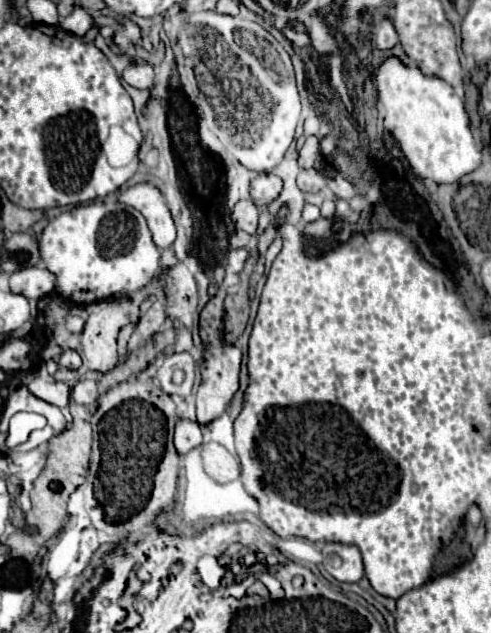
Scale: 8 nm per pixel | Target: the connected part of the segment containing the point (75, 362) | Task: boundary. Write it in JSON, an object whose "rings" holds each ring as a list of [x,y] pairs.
{"rings":[[[64,350],[58,358],[58,366],[64,366],[64,368],[72,368],[72,370],[78,370],[78,366],[82,364],[78,352],[74,350]]]}

